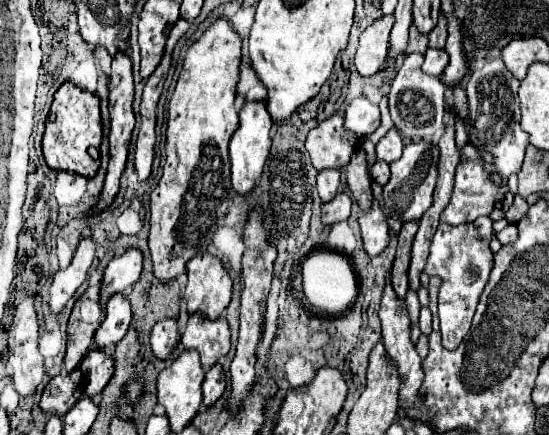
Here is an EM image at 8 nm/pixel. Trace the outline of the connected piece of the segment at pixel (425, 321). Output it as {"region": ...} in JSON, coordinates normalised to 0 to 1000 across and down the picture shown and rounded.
{"region":[[[767,706],[761,745],[769,768],[780,772],[787,763],[787,720],[781,706]]]}

